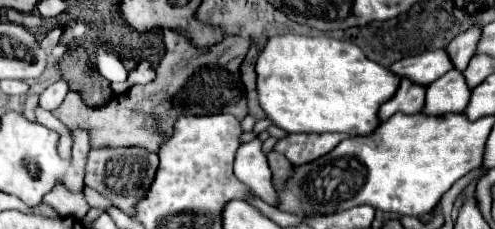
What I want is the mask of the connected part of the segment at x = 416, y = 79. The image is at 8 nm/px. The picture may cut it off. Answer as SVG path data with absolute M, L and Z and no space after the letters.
M435 49L413 57L405 57L393 63L389 69L399 77L409 77L413 83L429 85L441 75L445 75L449 69L453 69L453 63L447 55L447 49Z

